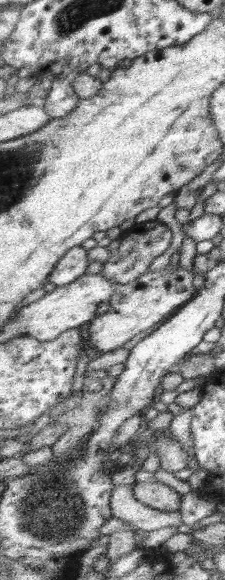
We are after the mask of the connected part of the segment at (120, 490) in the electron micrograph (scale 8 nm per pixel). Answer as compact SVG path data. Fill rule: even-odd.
M119 485L113 490L112 514L115 518L122 519L127 523L131 523L136 528L143 532L157 531L163 527L174 526L183 523L182 513L176 511L175 513L167 513L153 509L139 501L134 494L133 485Z

